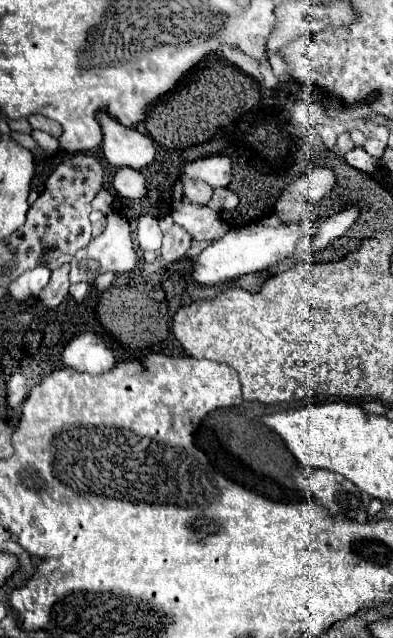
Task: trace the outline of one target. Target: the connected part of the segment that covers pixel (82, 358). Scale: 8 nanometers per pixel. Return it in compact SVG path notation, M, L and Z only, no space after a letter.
M79 334L67 342L61 360L67 368L87 374L103 374L115 366L115 356L95 334Z

